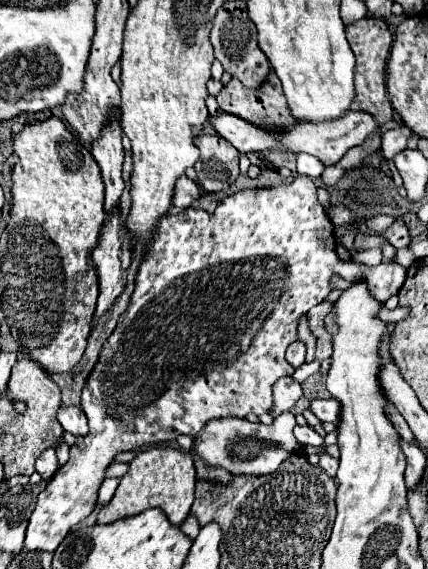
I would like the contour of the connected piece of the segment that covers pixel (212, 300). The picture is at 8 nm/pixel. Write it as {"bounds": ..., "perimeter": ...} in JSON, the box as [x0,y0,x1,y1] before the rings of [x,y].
{"bounds":[24,177,406,553],"perimeter":[[[296,177],[292,183],[280,185],[280,187],[268,187],[268,189],[262,187],[262,189],[238,191],[238,193],[222,199],[218,203],[218,207],[214,209],[214,213],[206,213],[202,209],[188,209],[186,213],[180,213],[180,215],[162,217],[162,221],[158,225],[158,231],[154,235],[154,245],[152,245],[148,257],[142,261],[142,265],[138,269],[136,289],[132,293],[130,305],[128,305],[126,313],[122,313],[122,317],[120,317],[114,333],[110,335],[110,339],[104,343],[100,359],[98,359],[94,371],[90,373],[90,379],[88,379],[84,391],[82,391],[82,411],[88,417],[90,433],[86,437],[78,437],[76,445],[70,447],[68,463],[54,473],[54,479],[50,479],[46,489],[38,495],[36,509],[34,509],[34,513],[30,517],[30,523],[28,523],[28,529],[26,529],[24,549],[28,549],[28,551],[48,551],[48,553],[56,551],[56,547],[62,543],[62,539],[68,535],[68,531],[76,523],[80,523],[84,517],[88,517],[90,511],[94,509],[98,487],[104,481],[104,469],[112,463],[116,453],[140,449],[144,445],[170,443],[182,433],[196,435],[214,417],[246,417],[248,413],[256,413],[256,415],[270,413],[270,409],[274,405],[272,385],[276,383],[276,379],[294,373],[294,367],[286,361],[284,353],[286,353],[286,347],[292,341],[298,339],[298,335],[296,335],[298,317],[302,313],[308,313],[310,307],[318,305],[330,293],[330,281],[328,279],[330,279],[332,273],[338,273],[346,281],[354,281],[358,277],[366,279],[370,291],[374,293],[374,297],[378,301],[386,301],[390,295],[398,293],[398,289],[402,287],[404,277],[406,277],[406,269],[398,263],[380,263],[376,267],[362,267],[362,265],[342,263],[336,257],[336,251],[334,251],[334,225],[316,201],[316,185],[310,177]]]}

